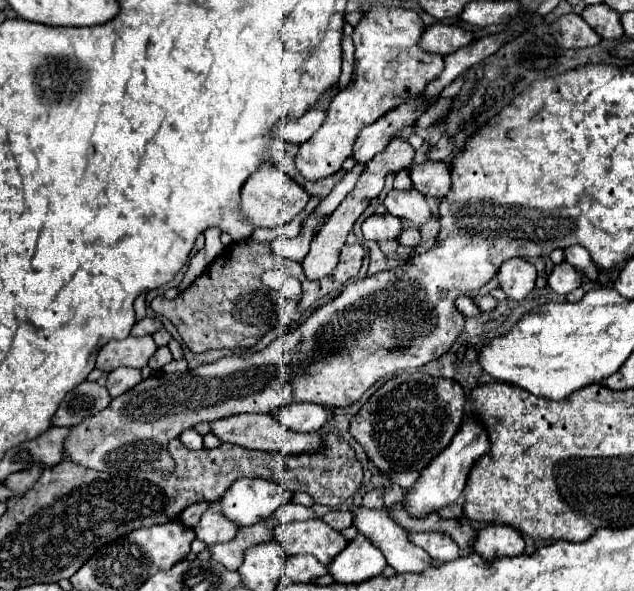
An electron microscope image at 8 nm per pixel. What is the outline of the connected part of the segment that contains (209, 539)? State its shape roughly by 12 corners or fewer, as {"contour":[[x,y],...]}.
{"contour":[[207,510],[195,534],[207,546],[229,542],[239,526]]}

